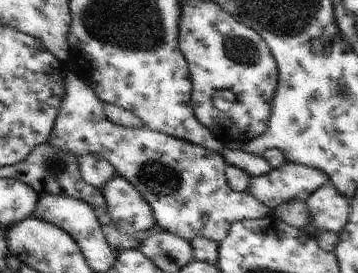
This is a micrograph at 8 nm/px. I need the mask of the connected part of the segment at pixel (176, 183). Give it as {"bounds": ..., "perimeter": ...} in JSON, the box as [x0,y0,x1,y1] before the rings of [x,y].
{"bounds":[47,66,274,242],"perimeter":[[[71,66],[68,67],[65,75],[65,95],[61,99],[57,119],[47,142],[65,153],[73,153],[77,159],[85,155],[101,155],[105,161],[109,161],[116,175],[127,179],[143,195],[156,218],[157,228],[169,231],[189,242],[196,238],[221,242],[229,235],[229,229],[233,223],[261,219],[274,213],[267,205],[263,205],[259,199],[255,199],[249,193],[236,192],[229,188],[225,175],[225,167],[228,164],[221,153],[215,153],[211,149],[194,145],[185,139],[178,139],[146,127],[127,128],[109,121],[105,117],[105,104],[101,102],[93,89],[80,79],[79,74]]]}

